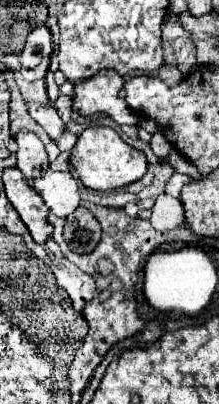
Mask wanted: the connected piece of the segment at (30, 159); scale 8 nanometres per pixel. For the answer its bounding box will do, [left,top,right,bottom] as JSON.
[16,132,48,180]

